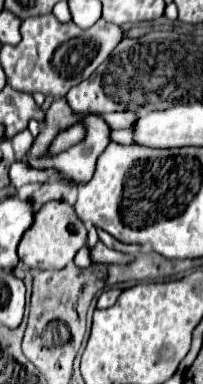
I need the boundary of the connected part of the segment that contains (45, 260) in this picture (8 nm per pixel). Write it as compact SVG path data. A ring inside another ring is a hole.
M47 202L35 214L33 226L23 234L19 244L19 260L37 270L63 270L73 262L75 254L87 246L87 228L67 202Z

